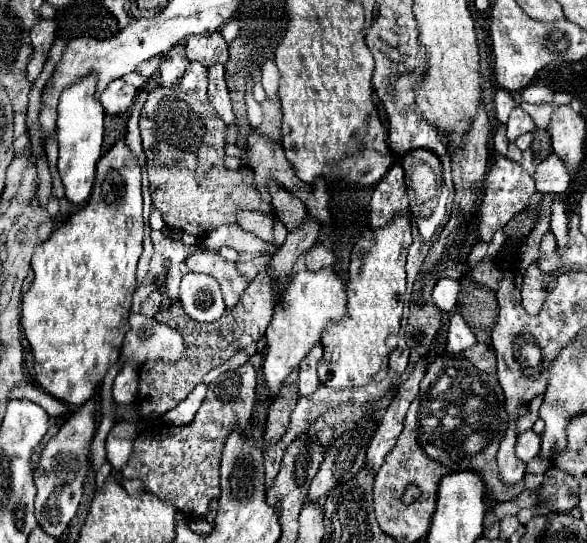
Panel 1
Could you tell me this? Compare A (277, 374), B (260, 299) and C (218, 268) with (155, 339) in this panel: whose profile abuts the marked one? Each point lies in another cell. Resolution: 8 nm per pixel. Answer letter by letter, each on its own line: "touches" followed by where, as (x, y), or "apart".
A: apart
B: touches (178, 334)
C: apart

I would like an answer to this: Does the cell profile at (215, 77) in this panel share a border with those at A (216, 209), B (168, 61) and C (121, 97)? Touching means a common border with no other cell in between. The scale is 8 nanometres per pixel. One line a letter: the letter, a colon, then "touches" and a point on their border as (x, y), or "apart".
A: touches (210, 101)
B: apart
C: apart

